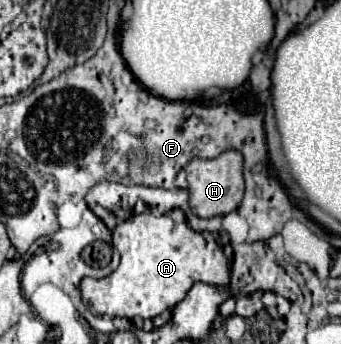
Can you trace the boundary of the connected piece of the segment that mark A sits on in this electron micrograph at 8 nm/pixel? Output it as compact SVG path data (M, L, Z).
M138 214L112 230L112 244L120 252L118 268L100 280L82 278L82 302L100 316L154 318L166 308L174 308L194 282L226 286L230 270L220 244L208 234L194 232L186 222L174 222L170 216Z

